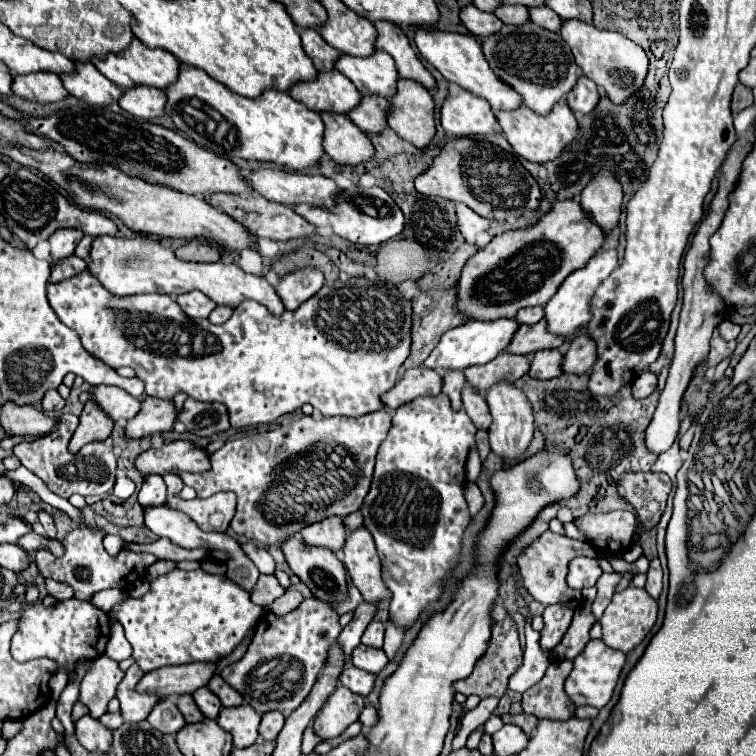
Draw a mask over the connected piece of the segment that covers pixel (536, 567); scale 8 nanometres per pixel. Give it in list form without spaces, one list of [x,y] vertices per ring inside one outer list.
[[[551,530],[543,532],[539,538],[535,538],[519,556],[517,556],[517,564],[521,568],[523,574],[523,584],[527,588],[527,592],[541,604],[549,606],[549,604],[567,604],[571,606],[573,602],[579,606],[581,604],[581,592],[573,590],[567,586],[565,576],[567,576],[567,564],[575,558],[575,556],[597,556],[597,550],[591,548],[591,544],[581,542],[581,540],[573,540],[569,536],[563,534],[555,534]]]

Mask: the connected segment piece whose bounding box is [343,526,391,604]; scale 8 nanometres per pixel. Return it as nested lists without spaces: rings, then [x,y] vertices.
[[[361,526],[349,534],[343,548],[343,564],[365,602],[377,604],[391,598],[391,592],[387,592],[381,580],[381,562],[367,528]]]

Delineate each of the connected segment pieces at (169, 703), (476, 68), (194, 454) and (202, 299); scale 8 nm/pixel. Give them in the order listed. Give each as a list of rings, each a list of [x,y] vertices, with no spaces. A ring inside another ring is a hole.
[[[171,698],[159,700],[155,704],[155,708],[151,710],[151,714],[147,716],[147,722],[153,728],[159,728],[159,732],[167,732],[167,734],[175,734],[177,730],[181,730],[185,726],[183,714],[177,710],[177,706]]]
[[[425,28],[425,30],[417,30],[415,32],[415,44],[417,44],[421,56],[431,66],[435,66],[449,82],[455,82],[463,90],[467,90],[467,92],[471,92],[471,94],[481,96],[483,100],[487,100],[491,104],[493,112],[517,110],[519,106],[523,106],[523,98],[519,94],[515,94],[509,84],[503,84],[503,80],[499,80],[491,72],[491,68],[489,68],[489,64],[487,64],[487,60],[483,56],[483,50],[481,50],[479,42],[473,36]]]
[[[183,440],[163,444],[159,450],[145,450],[143,454],[137,456],[135,466],[143,476],[151,476],[151,474],[163,476],[167,472],[195,474],[195,472],[205,472],[207,468],[211,468],[207,452]]]
[[[191,290],[187,294],[177,296],[177,304],[183,308],[187,316],[193,316],[193,318],[207,318],[215,308],[215,304],[199,290]]]

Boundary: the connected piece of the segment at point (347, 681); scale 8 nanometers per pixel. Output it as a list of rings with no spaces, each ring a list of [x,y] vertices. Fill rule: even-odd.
[[[347,666],[341,674],[341,684],[347,686],[351,692],[355,694],[361,694],[361,696],[367,696],[371,690],[373,690],[373,684],[375,684],[375,676],[365,672],[365,670],[359,670],[355,666]]]

